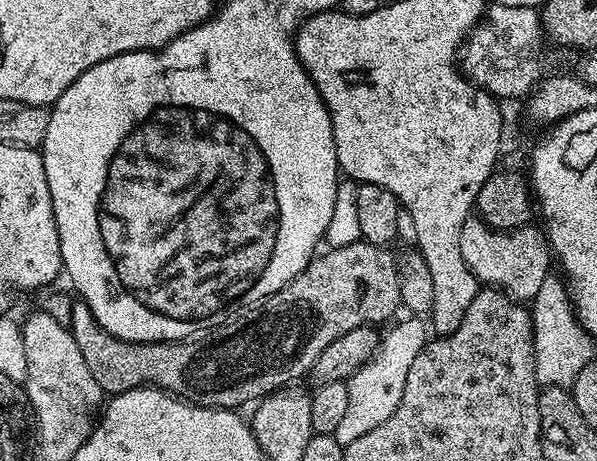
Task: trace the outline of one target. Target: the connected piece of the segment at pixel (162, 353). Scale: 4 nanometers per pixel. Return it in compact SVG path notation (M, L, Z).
M363 239L337 249L329 248L328 253L322 254L323 252L321 252L319 255L313 256L311 263L297 277L290 279L290 283L286 283L286 287L274 291L274 295L265 297L255 307L240 310L239 313L229 317L224 324L217 325L215 329L206 329L202 333L194 333L191 337L182 341L127 341L126 339L118 339L114 335L107 333L94 319L90 307L86 307L82 303L73 304L72 314L69 315L66 324L72 330L74 343L78 343L78 351L82 351L82 359L86 363L86 368L90 371L90 375L94 375L98 387L105 395L115 395L125 393L131 389L151 387L153 389L162 389L164 392L172 394L173 397L179 397L182 401L189 401L191 405L205 405L211 409L235 410L240 407L236 405L244 405L247 401L252 400L252 402L255 402L257 399L263 399L283 390L285 387L291 386L288 384L291 381L298 380L303 373L304 376L311 374L312 365L318 359L318 355L322 355L322 351L326 351L326 347L330 347L330 343L334 343L334 339L338 339L338 335L346 335L346 331L354 331L354 327L362 327L363 325L380 327L383 321L389 320L388 322L391 322L397 316L397 314L395 315L396 308L399 310L402 304L399 293L398 257L396 253L392 254L392 251L391 248L375 245Z

